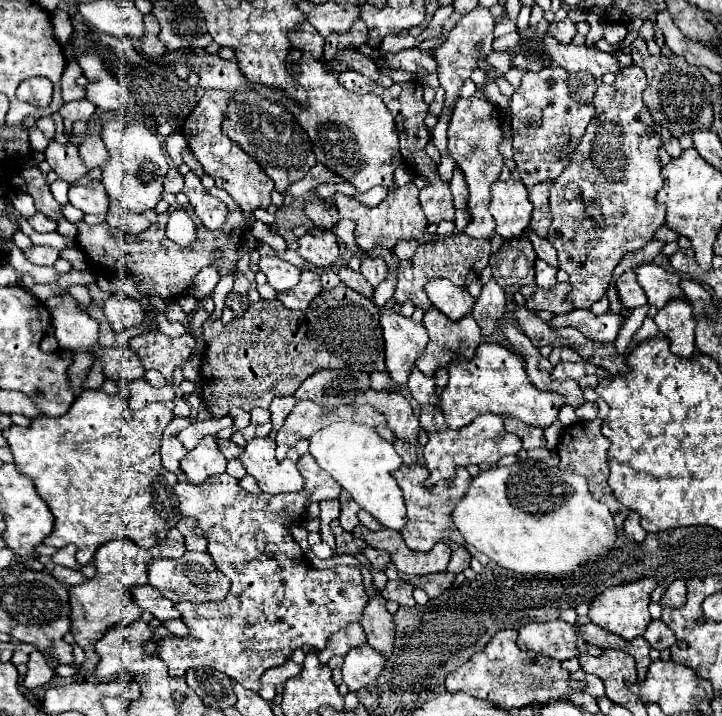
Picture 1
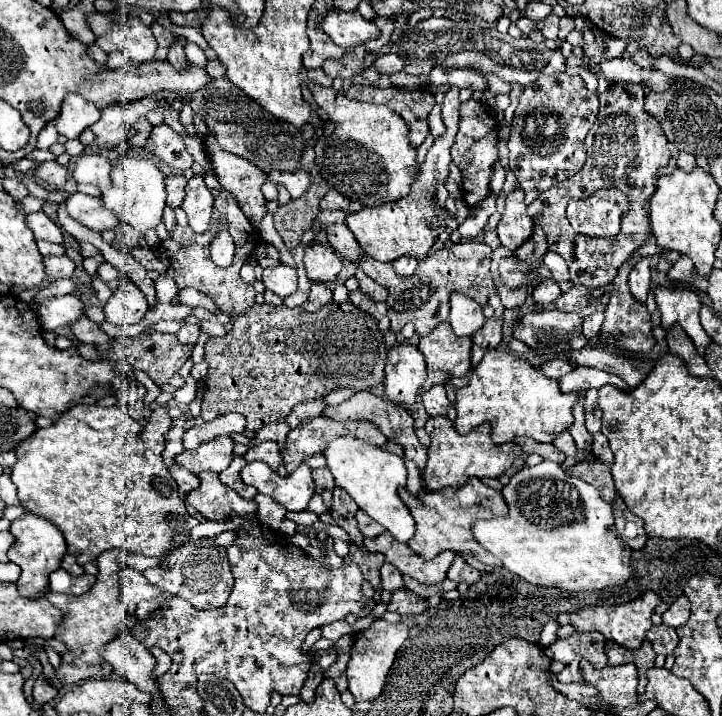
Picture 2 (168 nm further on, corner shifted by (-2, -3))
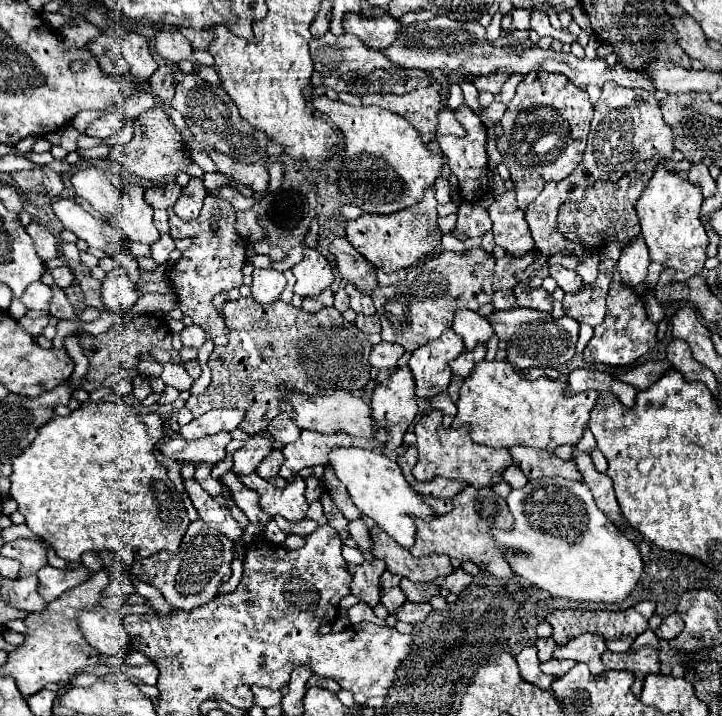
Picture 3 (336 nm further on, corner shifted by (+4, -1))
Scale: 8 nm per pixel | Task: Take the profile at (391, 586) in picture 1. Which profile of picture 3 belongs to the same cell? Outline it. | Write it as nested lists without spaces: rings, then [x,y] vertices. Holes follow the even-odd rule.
[[[406,601],[406,603],[394,613],[394,617],[396,617],[398,621],[416,625],[416,623],[424,621],[430,611],[432,611],[430,603],[412,603],[412,601]]]

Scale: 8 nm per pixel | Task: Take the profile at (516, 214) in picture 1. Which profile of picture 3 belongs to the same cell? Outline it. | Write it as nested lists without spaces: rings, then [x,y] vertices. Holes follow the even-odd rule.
[[[504,191],[494,199],[494,203],[488,207],[490,219],[494,223],[494,241],[508,253],[520,257],[528,251],[536,249],[530,227],[524,219],[524,213],[516,205],[516,193]]]

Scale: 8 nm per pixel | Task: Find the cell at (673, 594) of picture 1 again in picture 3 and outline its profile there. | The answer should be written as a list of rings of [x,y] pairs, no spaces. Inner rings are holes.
[[[672,613],[672,615],[668,615],[668,617],[662,621],[662,625],[656,629],[656,635],[658,635],[658,639],[674,639],[682,629],[684,629],[682,617],[680,617],[678,613]]]

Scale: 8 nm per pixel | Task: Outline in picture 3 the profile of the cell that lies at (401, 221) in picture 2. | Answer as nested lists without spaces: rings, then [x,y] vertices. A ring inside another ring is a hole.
[[[430,185],[424,189],[422,201],[418,201],[412,209],[402,209],[394,215],[360,215],[354,221],[346,223],[346,239],[352,247],[368,259],[376,267],[384,267],[386,273],[394,273],[398,269],[414,265],[418,259],[426,257],[428,253],[434,255],[440,247],[440,227],[438,227],[438,213],[436,213],[436,189]]]

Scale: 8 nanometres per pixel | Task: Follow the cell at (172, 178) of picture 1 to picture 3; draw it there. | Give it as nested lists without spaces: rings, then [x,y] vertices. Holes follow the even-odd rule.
[[[168,181],[162,185],[146,187],[146,201],[150,201],[154,209],[168,209],[178,201],[180,193],[182,193],[182,187],[176,181]]]

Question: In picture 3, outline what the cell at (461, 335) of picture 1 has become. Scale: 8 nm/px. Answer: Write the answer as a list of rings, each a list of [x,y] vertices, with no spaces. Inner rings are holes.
[[[446,329],[438,339],[414,349],[408,367],[416,379],[416,397],[430,399],[440,391],[446,391],[452,379],[450,361],[462,351],[464,343],[454,329]]]

